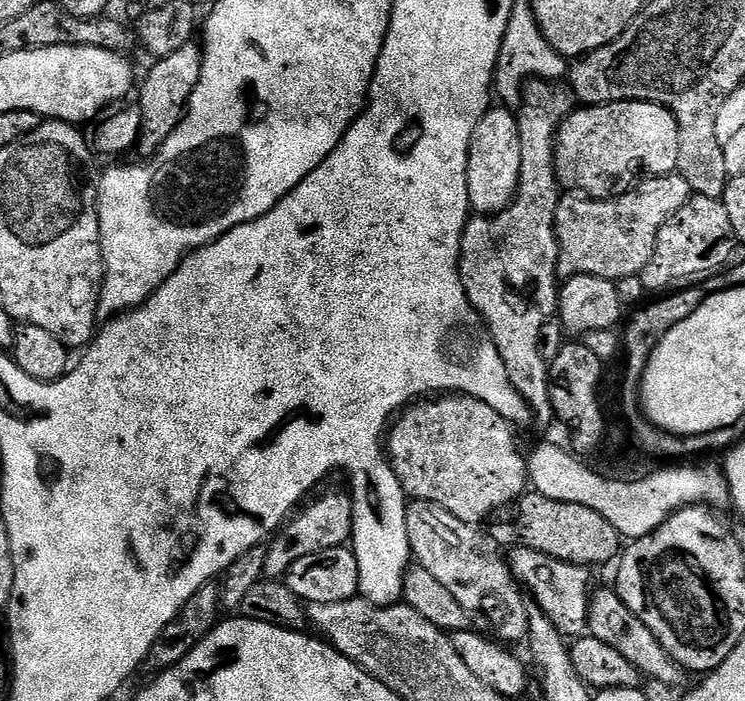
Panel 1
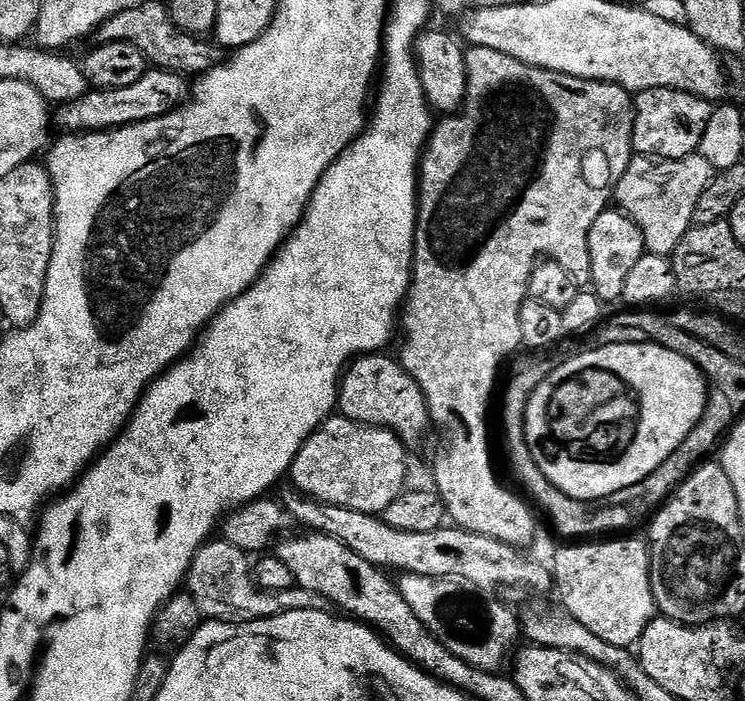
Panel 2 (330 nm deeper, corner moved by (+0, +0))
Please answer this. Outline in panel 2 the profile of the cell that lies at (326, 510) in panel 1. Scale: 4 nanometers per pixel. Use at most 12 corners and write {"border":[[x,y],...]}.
{"border":[[333,414],[290,469],[295,491],[380,516],[408,483],[389,428]]}

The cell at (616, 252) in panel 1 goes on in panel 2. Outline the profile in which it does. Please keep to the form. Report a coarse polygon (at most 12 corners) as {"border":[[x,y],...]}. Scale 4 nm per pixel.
{"border":[[633,155],[614,204],[671,257],[714,170]]}

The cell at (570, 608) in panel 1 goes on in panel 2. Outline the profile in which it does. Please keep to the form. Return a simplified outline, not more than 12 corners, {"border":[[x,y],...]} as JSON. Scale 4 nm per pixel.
{"border":[[643,539],[572,542],[563,611],[631,649],[658,615]]}

